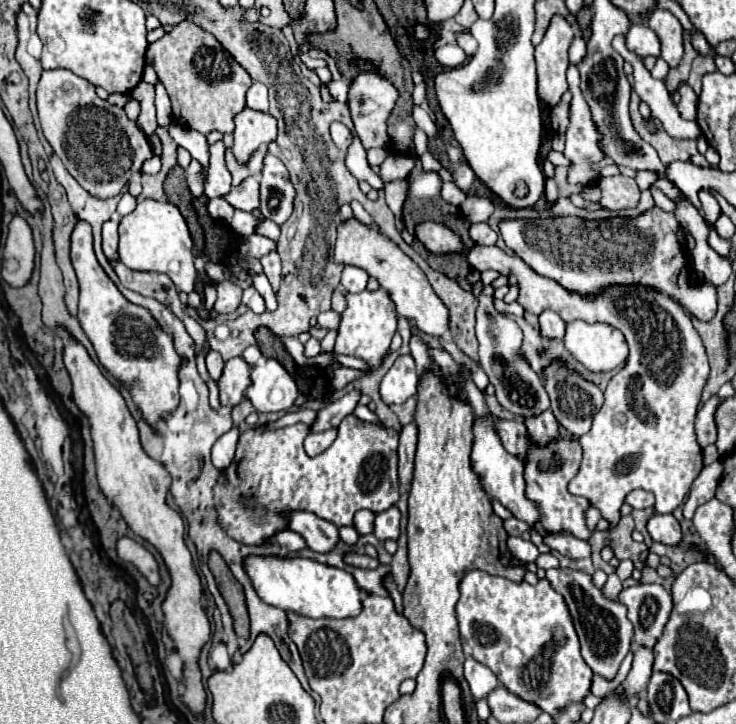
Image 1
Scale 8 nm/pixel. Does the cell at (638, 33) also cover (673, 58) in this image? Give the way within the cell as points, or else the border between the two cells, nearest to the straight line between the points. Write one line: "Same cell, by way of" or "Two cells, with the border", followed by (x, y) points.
Two cells, with the border (648, 23), (649, 28), (651, 28), (651, 30), (653, 30), (653, 32), (655, 32), (655, 34), (657, 34), (657, 36), (659, 37), (660, 57)

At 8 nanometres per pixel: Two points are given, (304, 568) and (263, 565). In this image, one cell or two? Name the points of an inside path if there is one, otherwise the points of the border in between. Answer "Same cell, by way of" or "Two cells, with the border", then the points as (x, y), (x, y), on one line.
Same cell, by way of (305, 572)

